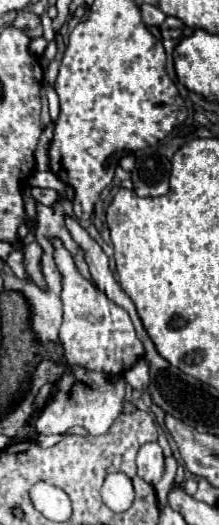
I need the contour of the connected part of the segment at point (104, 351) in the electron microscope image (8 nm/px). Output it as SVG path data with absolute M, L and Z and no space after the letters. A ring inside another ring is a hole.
M56 246L54 260L56 260L56 266L62 274L64 322L62 322L62 328L60 328L60 344L66 352L68 364L78 364L78 366L84 366L86 370L102 370L102 372L110 372L110 374L124 374L128 368L132 368L132 364L136 364L144 356L144 346L136 338L134 324L132 324L128 312L124 312L124 308L116 306L116 304L112 304L104 296L104 292L100 292L90 280L86 280L78 272L78 268L74 266L74 260L68 256L68 250L64 246Z

